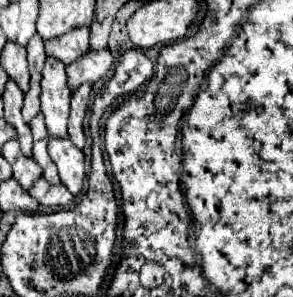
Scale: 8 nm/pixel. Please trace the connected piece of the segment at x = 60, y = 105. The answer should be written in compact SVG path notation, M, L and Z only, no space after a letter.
M46 57L42 69L42 113L46 117L46 127L50 137L66 137L66 123L70 113L70 95L68 77L64 63L58 59Z

